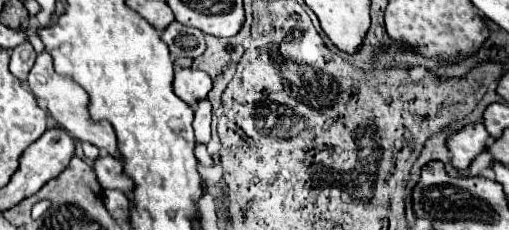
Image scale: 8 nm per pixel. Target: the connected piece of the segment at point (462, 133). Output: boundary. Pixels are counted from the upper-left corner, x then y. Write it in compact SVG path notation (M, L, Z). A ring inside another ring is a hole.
M466 124L466 126L454 128L454 132L450 132L446 138L446 146L452 156L452 166L458 170L468 168L474 156L486 150L488 136L490 134L486 132L484 124Z

